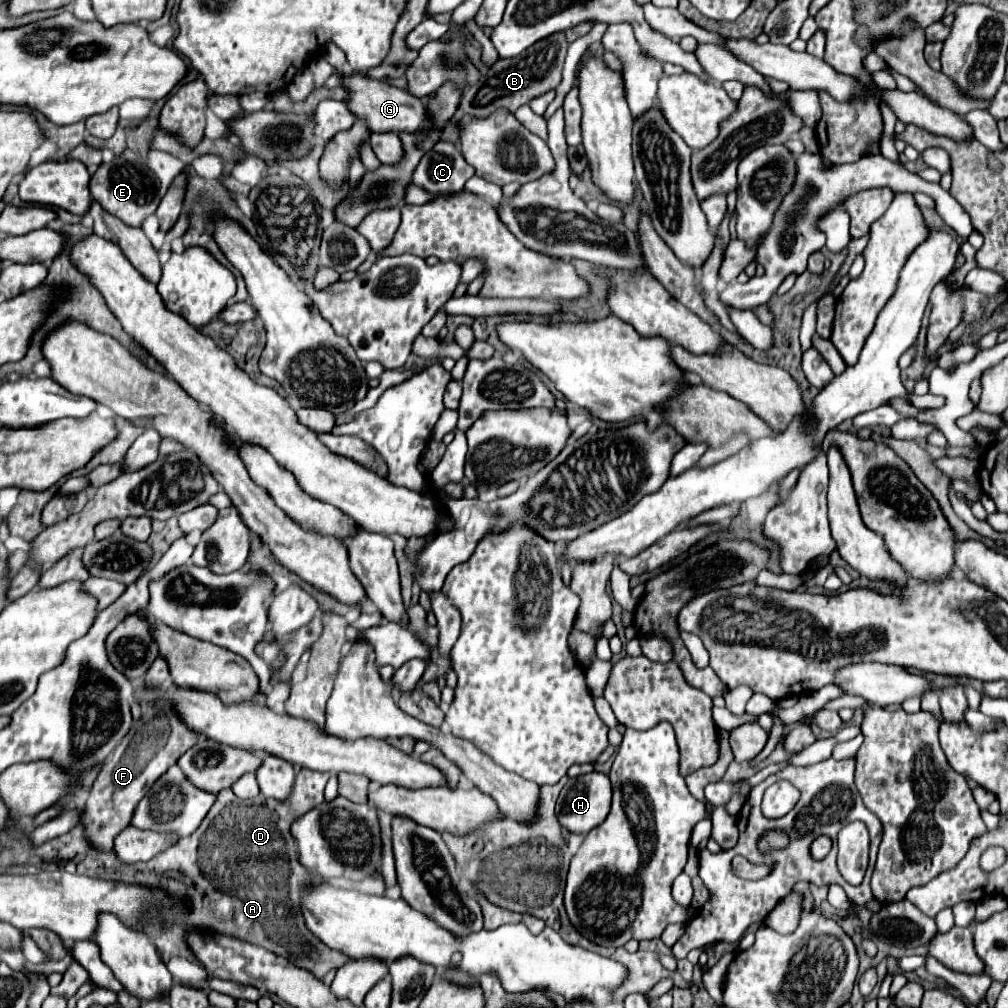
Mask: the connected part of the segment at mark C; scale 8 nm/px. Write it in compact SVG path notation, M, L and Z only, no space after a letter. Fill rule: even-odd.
M439 141L431 151L423 155L423 161L415 167L413 183L427 193L455 193L463 191L465 181L475 175L475 169L461 157L459 147L447 141Z

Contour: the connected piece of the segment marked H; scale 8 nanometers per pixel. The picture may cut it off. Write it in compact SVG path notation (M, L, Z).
M593 771L587 775L579 775L579 777L569 777L565 787L561 789L561 795L557 799L557 819L559 823L569 829L571 833L579 833L585 835L589 833L593 827L597 827L599 823L603 823L603 819L607 817L611 807L611 783L609 777L605 773Z

